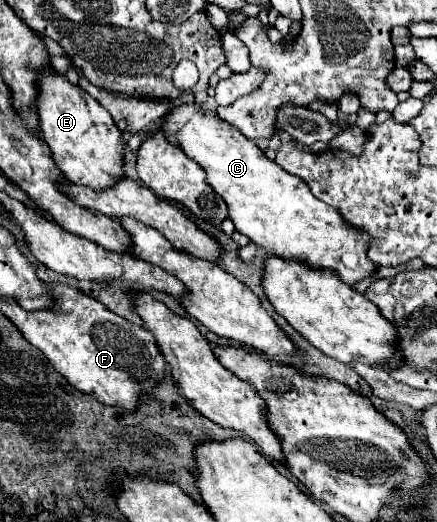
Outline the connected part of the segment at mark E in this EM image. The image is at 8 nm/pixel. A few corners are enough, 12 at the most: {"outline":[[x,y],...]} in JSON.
{"outline":[[65,75],[39,77],[43,139],[69,181],[109,189],[125,141]]}

